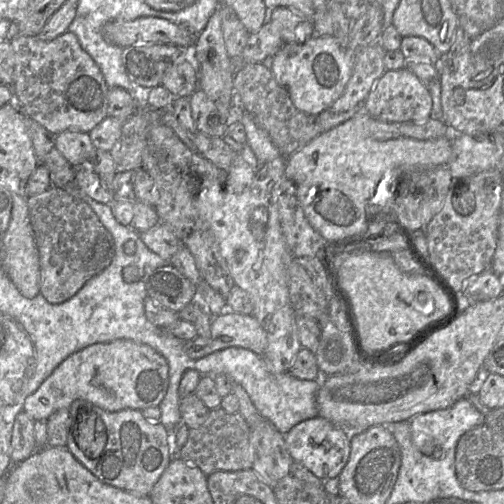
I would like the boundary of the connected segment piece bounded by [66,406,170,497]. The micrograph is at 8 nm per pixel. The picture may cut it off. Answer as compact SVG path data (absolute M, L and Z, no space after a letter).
M95 407L98 408L97 414L103 421L107 433L107 441L102 454L92 459L83 453L78 445L80 428L76 433L71 431L71 423L81 424L82 421L79 419L77 422L71 422L70 417L67 448L101 483L137 496L148 496L170 462L168 432L160 422L151 423L146 420L140 410L124 409L117 412L107 412Z

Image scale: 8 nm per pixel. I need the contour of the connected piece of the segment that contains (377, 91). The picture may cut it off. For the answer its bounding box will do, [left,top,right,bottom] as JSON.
[363,66,431,123]

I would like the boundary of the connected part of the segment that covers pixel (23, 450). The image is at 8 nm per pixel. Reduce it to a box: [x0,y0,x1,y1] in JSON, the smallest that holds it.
[10,410,35,465]

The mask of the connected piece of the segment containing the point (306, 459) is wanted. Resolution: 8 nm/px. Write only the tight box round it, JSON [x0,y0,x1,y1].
[284,416,351,481]

